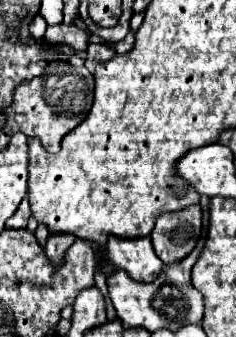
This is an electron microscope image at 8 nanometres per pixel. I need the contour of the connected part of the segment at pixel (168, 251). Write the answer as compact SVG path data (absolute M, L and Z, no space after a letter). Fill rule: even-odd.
M200 204L184 208L182 212L170 212L156 220L152 232L152 244L158 258L164 264L184 260L196 246L202 234L202 208Z

